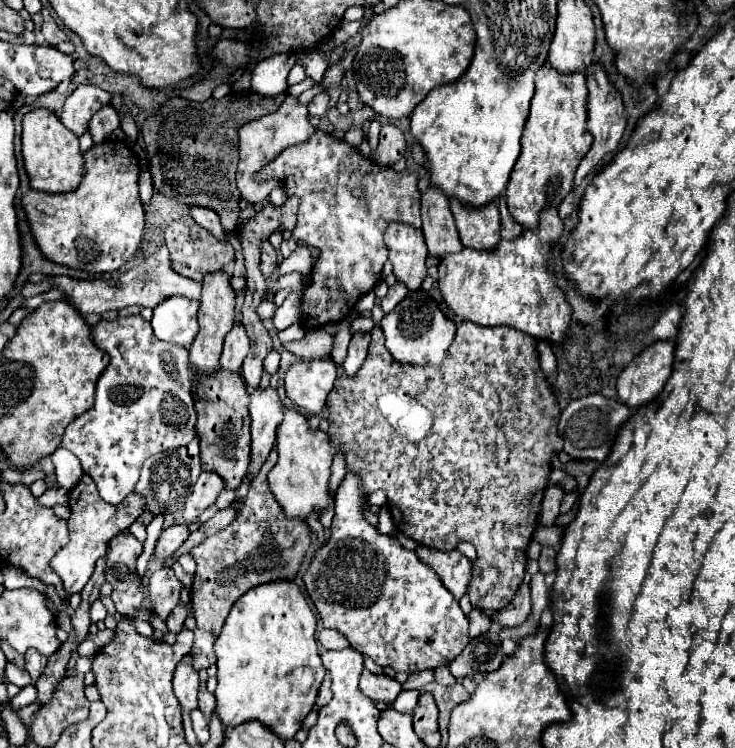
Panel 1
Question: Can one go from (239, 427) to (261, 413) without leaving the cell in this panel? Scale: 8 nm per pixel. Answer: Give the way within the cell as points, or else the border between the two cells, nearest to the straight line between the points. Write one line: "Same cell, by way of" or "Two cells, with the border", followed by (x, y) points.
Two cells, with the border (235, 490), (240, 487), (247, 477), (249, 464), (251, 463), (249, 392)

